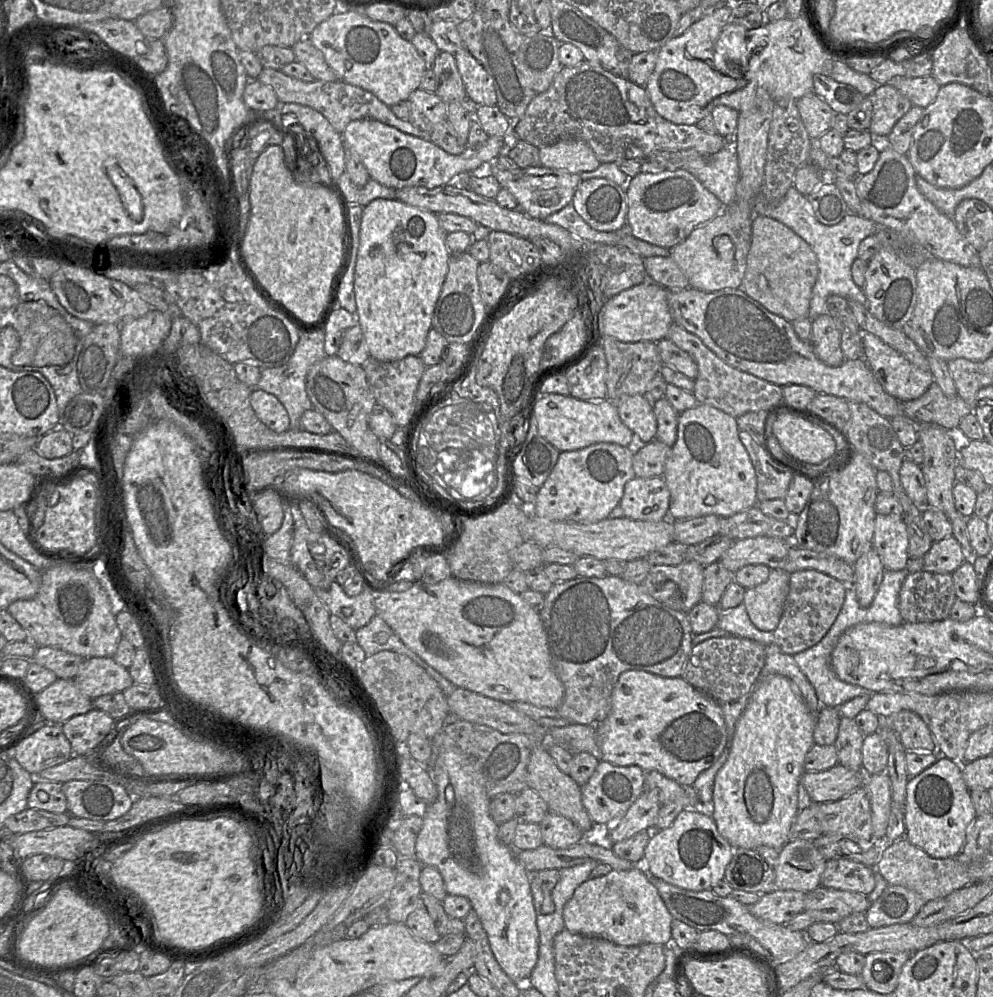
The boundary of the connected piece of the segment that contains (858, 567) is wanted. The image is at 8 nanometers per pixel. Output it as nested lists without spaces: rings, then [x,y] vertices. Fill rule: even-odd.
[[[871,548],[853,565],[853,588],[857,601],[863,608],[871,605],[886,571],[876,551]]]

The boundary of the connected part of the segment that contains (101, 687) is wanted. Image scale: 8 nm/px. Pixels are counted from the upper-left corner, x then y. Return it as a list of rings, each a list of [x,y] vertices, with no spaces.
[[[112,657],[85,658],[74,681],[90,699],[123,692],[134,683],[128,668],[115,662]]]

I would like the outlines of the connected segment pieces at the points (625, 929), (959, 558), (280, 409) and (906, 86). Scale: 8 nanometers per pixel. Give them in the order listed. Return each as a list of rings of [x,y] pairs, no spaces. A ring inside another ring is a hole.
[[[635,864],[628,870],[612,869],[608,874],[589,878],[574,892],[563,908],[565,929],[586,937],[601,938],[621,946],[636,946],[640,944],[665,945],[672,939],[673,917],[665,906],[657,888],[651,883],[645,873],[645,866]]]
[[[950,536],[933,543],[923,560],[922,571],[952,574],[965,562],[965,557],[958,541]]]
[[[252,388],[250,404],[259,420],[274,432],[283,433],[290,429],[288,412],[274,395]]]
[[[933,76],[894,77],[889,83],[895,86],[913,106],[926,108],[936,99],[940,85]]]

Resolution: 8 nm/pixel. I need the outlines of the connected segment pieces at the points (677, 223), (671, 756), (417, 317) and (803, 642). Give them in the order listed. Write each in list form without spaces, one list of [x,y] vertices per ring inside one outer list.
[[[685,169],[660,173],[641,172],[629,181],[626,195],[628,231],[640,240],[667,249],[684,242],[696,227],[712,220],[725,207]]]
[[[642,670],[620,674],[611,696],[609,715],[596,725],[598,757],[616,766],[638,766],[655,770],[684,787],[691,787],[699,774],[723,753],[727,731],[721,704],[680,677],[663,677]]]
[[[377,198],[363,207],[354,293],[356,321],[361,326],[370,357],[393,362],[408,355],[419,356],[425,348],[427,335],[432,329],[434,309],[449,267],[451,254],[445,243],[446,234],[436,214],[397,199]]]
[[[799,570],[791,573],[784,611],[779,625],[773,631],[775,647],[794,656],[820,642],[843,606],[846,586],[848,585],[816,570]]]

